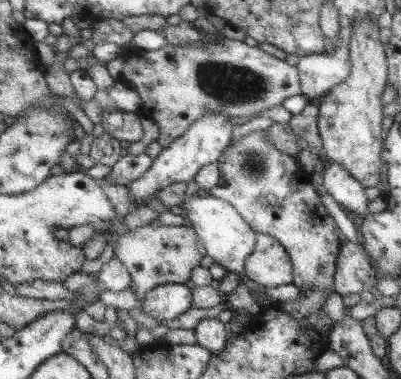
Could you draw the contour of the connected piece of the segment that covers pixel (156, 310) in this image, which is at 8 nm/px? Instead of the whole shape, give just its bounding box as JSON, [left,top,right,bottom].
[140,284,193,323]

